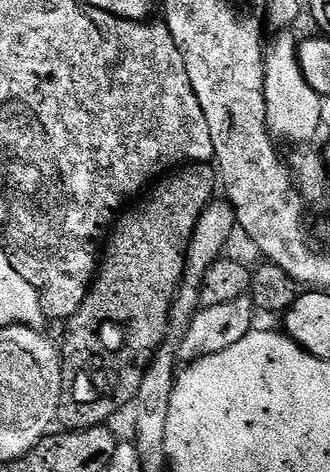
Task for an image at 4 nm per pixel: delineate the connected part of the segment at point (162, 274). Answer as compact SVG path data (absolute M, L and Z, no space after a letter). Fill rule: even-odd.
M210 163L183 165L161 176L131 211L123 210L117 216L105 240L97 274L83 303L70 319L65 320L66 336L62 343L60 339L62 400L57 422L63 423L66 431L87 431L89 427L105 424L110 421L106 419L112 418L121 407L129 408L135 402L155 351L167 338L171 326L170 308L185 273L190 238L197 219L215 198L214 187L216 191L216 171Z

